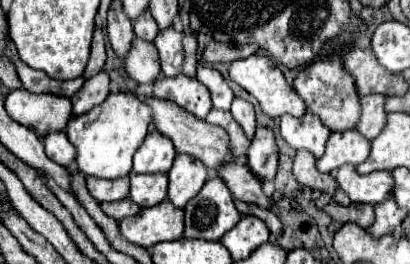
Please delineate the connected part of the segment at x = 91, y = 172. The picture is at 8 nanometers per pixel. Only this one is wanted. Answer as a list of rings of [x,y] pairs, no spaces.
[[[113,93],[105,103],[93,107],[93,111],[71,117],[67,123],[67,137],[77,149],[75,163],[85,177],[99,179],[119,179],[131,173],[131,163],[135,151],[147,137],[147,127],[151,123],[151,109],[141,103],[133,93]]]

